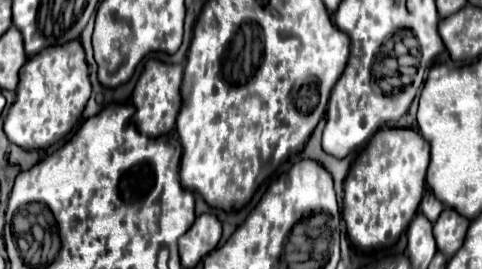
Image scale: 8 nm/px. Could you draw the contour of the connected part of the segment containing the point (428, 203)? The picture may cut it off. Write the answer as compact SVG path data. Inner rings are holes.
M426 192L422 202L420 202L420 212L430 220L436 222L436 218L440 216L440 212L444 210L444 204L440 200L436 200L436 196L432 192Z

